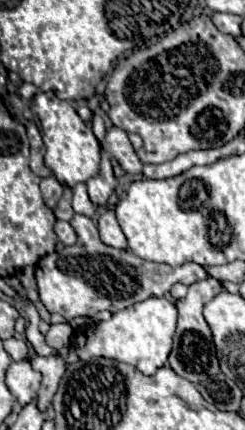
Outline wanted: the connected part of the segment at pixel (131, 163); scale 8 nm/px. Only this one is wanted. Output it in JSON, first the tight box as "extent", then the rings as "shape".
{"extent":[105,127,143,173],"shape":[[[117,127],[109,129],[105,139],[109,143],[109,149],[111,149],[113,157],[119,161],[119,165],[127,173],[141,173],[143,163],[139,161],[137,153],[135,153],[135,149],[133,149],[133,145],[131,145],[131,141],[129,141],[129,137],[123,129],[117,129]]]}

